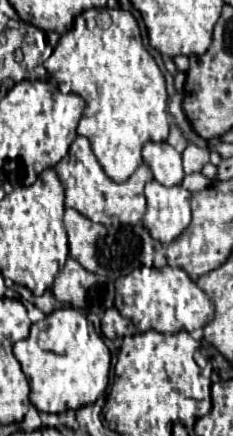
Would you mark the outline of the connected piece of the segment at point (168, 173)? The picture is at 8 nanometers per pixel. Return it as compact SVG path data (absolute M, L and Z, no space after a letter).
M147 143L141 155L151 167L155 181L161 185L173 187L183 181L185 173L181 167L181 153L177 153L169 143Z

